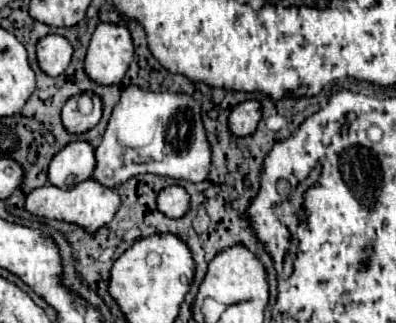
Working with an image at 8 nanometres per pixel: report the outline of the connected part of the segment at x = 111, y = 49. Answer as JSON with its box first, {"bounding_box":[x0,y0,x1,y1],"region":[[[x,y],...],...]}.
{"bounding_box":[85,23,135,85],"region":[[[99,23],[87,49],[85,73],[101,85],[121,83],[133,57],[135,51],[129,29],[125,25]]]}

